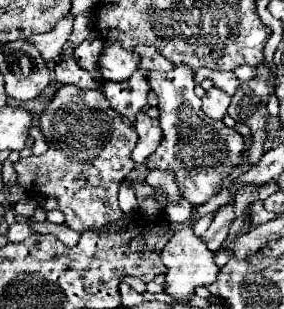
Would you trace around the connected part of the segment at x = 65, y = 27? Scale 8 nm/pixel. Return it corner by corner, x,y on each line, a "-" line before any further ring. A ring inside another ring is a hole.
68,16
56,24
54,31
42,33
42,35
30,35
30,37
26,37
26,41
34,43
46,61
54,61
58,57
58,53
62,51
62,45
66,43
73,31
73,23
73,16

